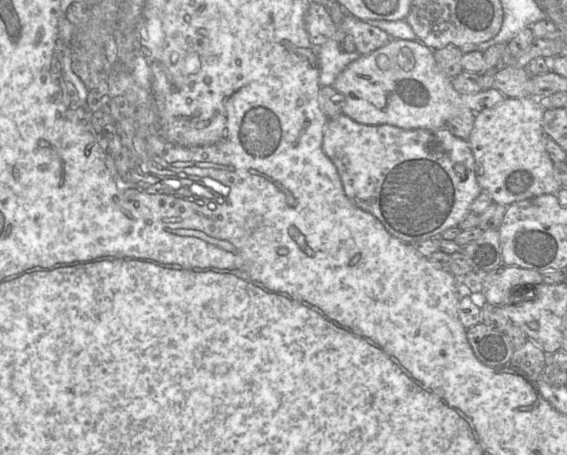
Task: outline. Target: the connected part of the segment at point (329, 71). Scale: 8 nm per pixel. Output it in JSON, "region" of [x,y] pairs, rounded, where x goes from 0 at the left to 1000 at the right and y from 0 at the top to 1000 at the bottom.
{"region":[[[596,62],[587,86],[559,103],[559,127],[564,165],[563,180],[568,189],[586,189],[596,165],[637,119],[631,112],[614,116],[601,103],[610,73]]]}

